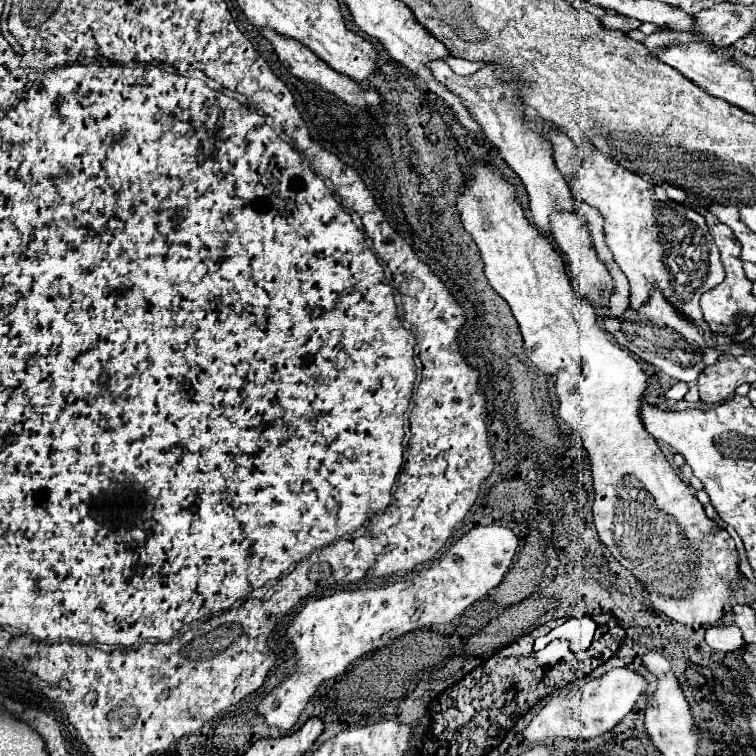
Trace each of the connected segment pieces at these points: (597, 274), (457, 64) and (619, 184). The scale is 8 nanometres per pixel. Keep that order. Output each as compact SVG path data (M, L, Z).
M555 212L551 216L551 230L553 230L553 234L551 234L553 242L563 252L579 288L587 290L587 288L601 288L603 284L611 284L611 276L609 276L605 264L597 258L597 252L593 248L593 240L589 234L589 226L587 226L587 220L583 214L579 214L579 212Z
M449 56L449 58L445 58L445 60L447 60L447 64L451 66L451 70L453 70L455 74L463 74L463 76L473 74L475 70L479 70L485 66L485 62L483 61L471 62L469 60L455 58L455 56Z
M583 146L579 156L581 166L575 176L573 192L589 206L597 208L605 218L605 242L611 248L615 262L629 278L629 308L639 308L647 302L651 288L657 284L663 290L663 296L667 296L681 314L687 314L707 330L699 308L699 296L721 284L725 270L705 216L671 200L659 184L625 170L593 146Z

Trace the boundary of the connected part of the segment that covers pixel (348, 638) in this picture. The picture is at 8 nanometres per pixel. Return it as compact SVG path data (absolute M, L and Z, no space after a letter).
M499 524L475 526L447 550L439 564L417 574L413 580L365 590L337 590L331 596L307 602L287 630L297 650L297 668L259 702L259 714L265 716L269 726L291 730L323 680L343 674L357 658L389 646L389 642L407 632L451 622L467 606L499 586L517 546L519 540L509 528Z

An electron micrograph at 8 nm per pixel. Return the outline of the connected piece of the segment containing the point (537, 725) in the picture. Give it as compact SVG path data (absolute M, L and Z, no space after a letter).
M627 666L613 668L603 676L589 680L581 688L573 688L563 694L553 694L551 700L539 710L539 714L531 720L523 734L529 742L545 742L555 738L589 740L601 736L615 728L635 708L635 702L639 696L645 694L645 688L647 680L639 672Z

